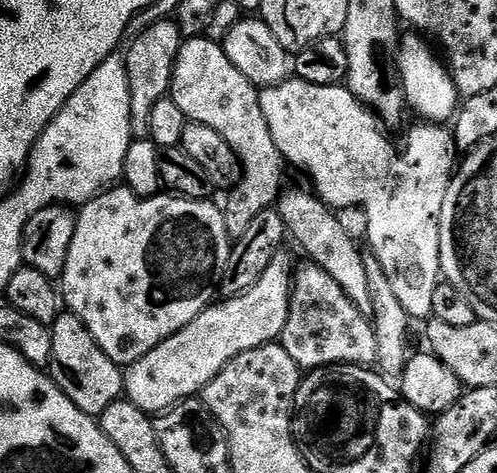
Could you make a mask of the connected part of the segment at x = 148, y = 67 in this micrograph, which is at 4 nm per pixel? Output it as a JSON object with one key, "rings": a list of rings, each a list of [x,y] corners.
{"rings":[[[173,18],[156,21],[144,33],[133,36],[124,51],[124,62],[130,82],[130,104],[132,105],[132,133],[135,140],[149,140],[152,109],[158,101],[170,93],[170,80],[174,78],[174,66],[183,45],[183,37]]]}

